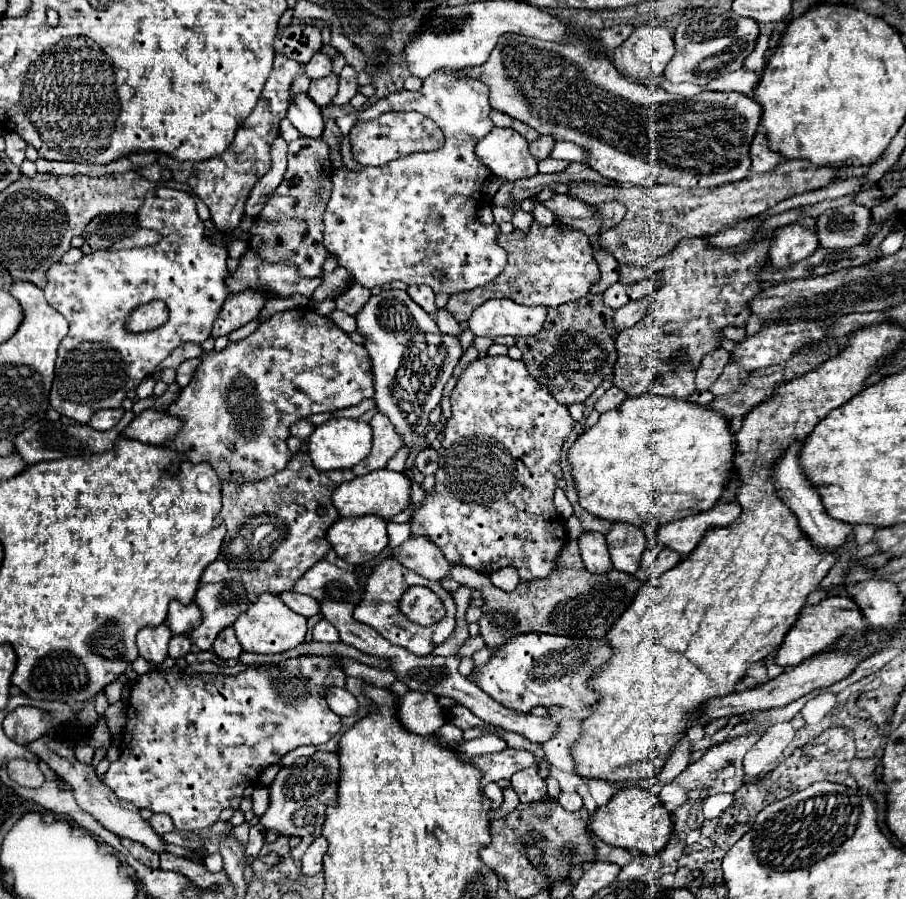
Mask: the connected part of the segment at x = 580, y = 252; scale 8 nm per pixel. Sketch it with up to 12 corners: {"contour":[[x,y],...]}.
{"contour":[[539,226],[499,234],[507,266],[453,294],[457,322],[489,298],[559,306],[601,276],[585,232]]}

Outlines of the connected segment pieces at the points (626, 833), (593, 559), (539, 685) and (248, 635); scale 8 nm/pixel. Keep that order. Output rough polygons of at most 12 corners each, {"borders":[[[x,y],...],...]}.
{"borders":[[[645,788],[619,790],[591,820],[609,846],[657,856],[673,822]],[[579,536],[583,564],[593,574],[613,570],[605,536]],[[517,634],[471,672],[515,712],[589,708],[605,640]],[[261,594],[233,624],[245,652],[299,646],[307,618]]]}

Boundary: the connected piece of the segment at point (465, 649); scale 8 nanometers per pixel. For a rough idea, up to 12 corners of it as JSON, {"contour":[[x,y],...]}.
{"contour":[[469,636],[455,656],[473,656],[485,646],[483,638]]}

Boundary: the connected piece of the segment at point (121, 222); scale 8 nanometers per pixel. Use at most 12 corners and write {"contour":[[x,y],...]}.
{"contour":[[135,214],[97,216],[83,230],[83,254],[139,230]]}

